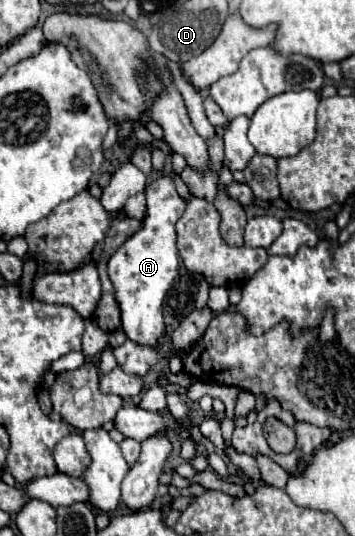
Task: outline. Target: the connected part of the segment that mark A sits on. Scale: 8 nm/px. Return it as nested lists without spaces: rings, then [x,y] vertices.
[[[167,175],[157,177],[145,191],[147,213],[141,229],[131,235],[117,253],[109,259],[109,277],[117,289],[117,303],[121,307],[121,321],[125,335],[147,347],[155,347],[157,339],[165,331],[163,323],[163,299],[179,275],[179,255],[175,247],[175,223],[185,211],[185,201],[175,191],[173,181]]]

